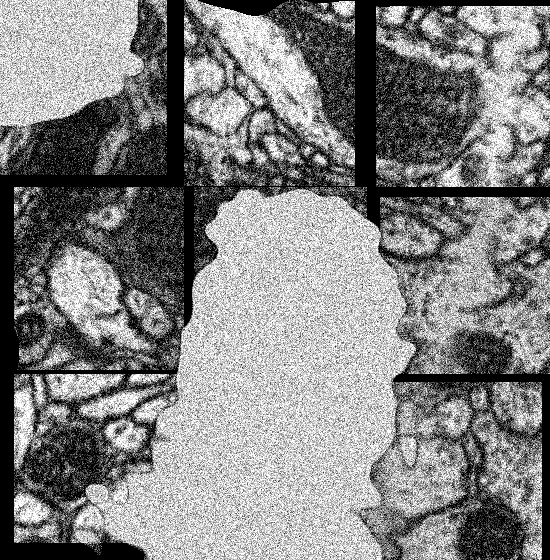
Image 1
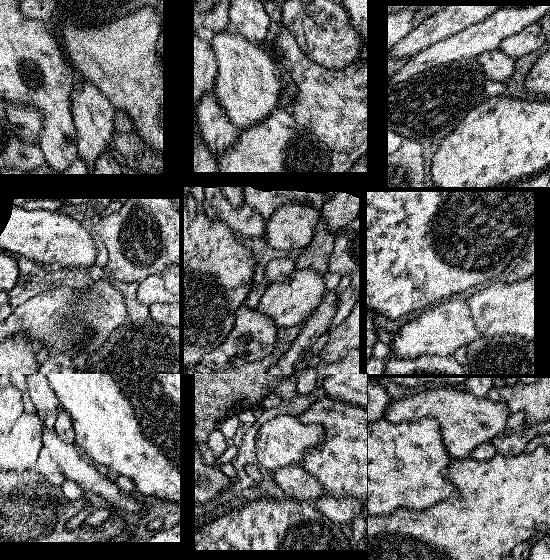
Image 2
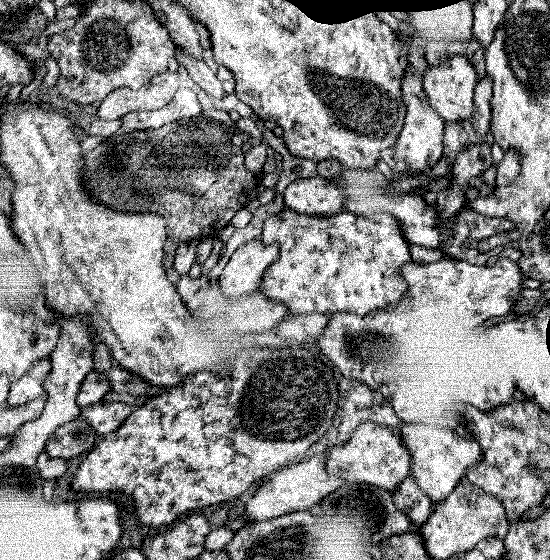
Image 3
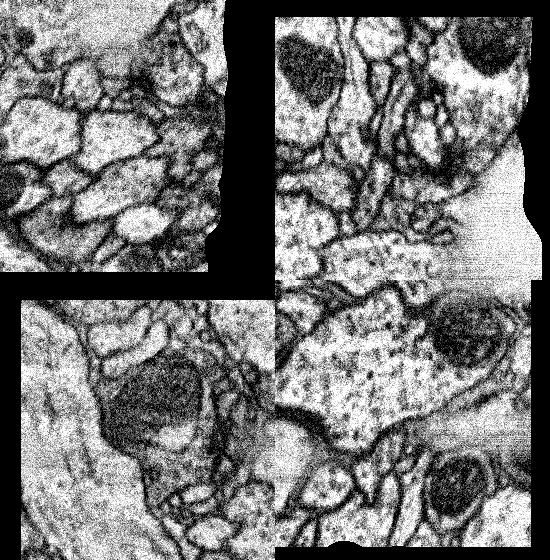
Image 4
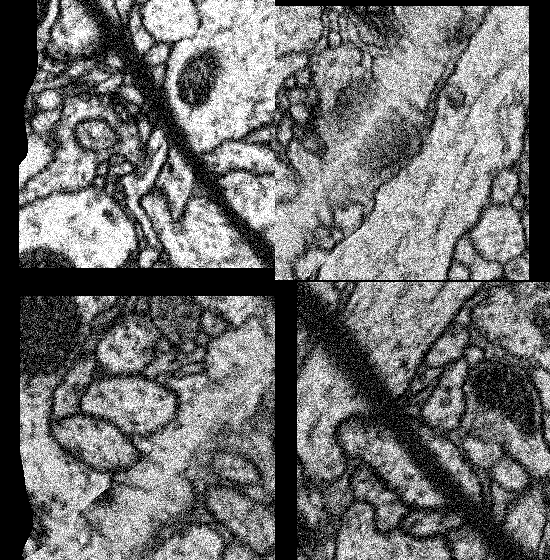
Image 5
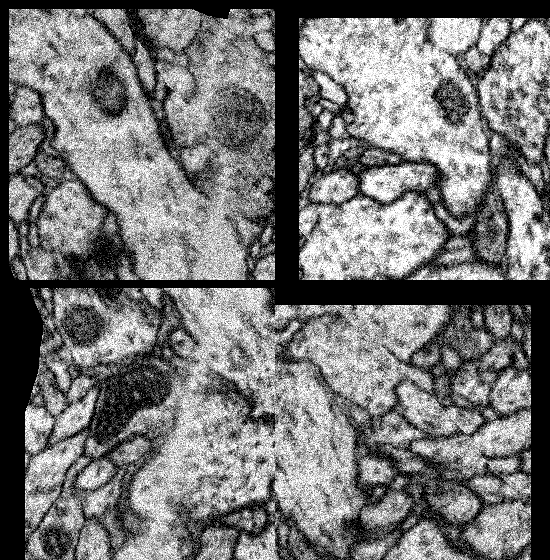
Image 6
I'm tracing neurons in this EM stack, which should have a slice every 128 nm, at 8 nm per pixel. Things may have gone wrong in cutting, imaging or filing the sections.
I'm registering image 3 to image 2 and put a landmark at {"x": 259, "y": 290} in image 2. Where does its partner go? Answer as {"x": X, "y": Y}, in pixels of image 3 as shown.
{"x": 427, "y": 75}

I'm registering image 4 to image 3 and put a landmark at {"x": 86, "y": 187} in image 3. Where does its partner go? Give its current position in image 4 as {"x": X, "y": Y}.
{"x": 82, "y": 422}

